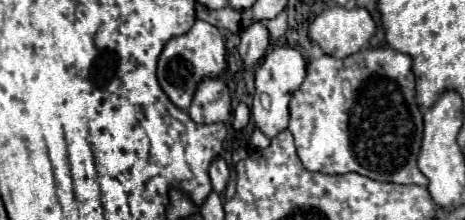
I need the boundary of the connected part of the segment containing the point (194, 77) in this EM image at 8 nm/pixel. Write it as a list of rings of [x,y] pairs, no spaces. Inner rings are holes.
[[[200,19],[186,35],[172,37],[158,59],[158,83],[162,91],[168,95],[168,99],[182,111],[190,107],[192,95],[196,93],[196,87],[200,85],[202,79],[220,77],[224,75],[224,71],[226,71],[226,47],[222,33],[214,25]]]

